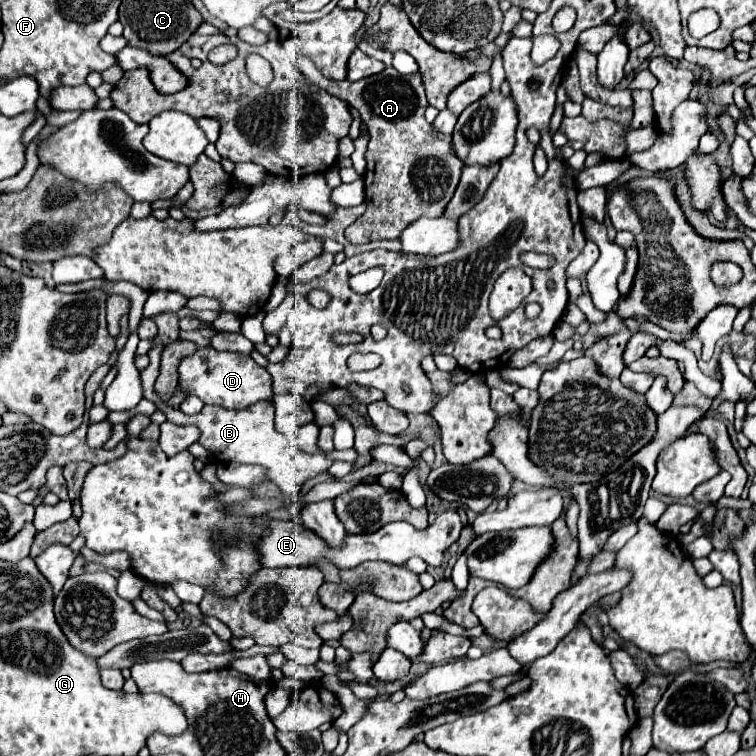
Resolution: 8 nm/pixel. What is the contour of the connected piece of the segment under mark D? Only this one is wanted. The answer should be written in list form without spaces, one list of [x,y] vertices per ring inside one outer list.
[[[211,346],[199,348],[193,356],[185,356],[179,362],[179,390],[195,394],[203,404],[215,404],[225,410],[245,408],[257,400],[267,400],[273,396],[273,378],[261,368],[251,356],[239,352],[219,352]]]

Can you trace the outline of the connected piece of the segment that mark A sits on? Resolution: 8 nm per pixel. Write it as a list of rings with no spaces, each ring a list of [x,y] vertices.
[[[299,56],[295,60],[295,66],[303,72],[303,76],[311,84],[327,90],[329,94],[357,108],[371,134],[369,150],[365,156],[367,212],[345,230],[345,238],[351,244],[367,244],[371,240],[381,238],[393,240],[399,238],[401,232],[407,228],[407,224],[415,222],[417,218],[441,216],[457,188],[463,164],[455,156],[451,142],[445,140],[447,136],[437,132],[425,120],[425,104],[421,104],[419,100],[423,88],[421,74],[403,76],[395,68],[387,68],[381,74],[357,82],[349,80],[333,82],[321,76],[315,64],[305,56]]]

